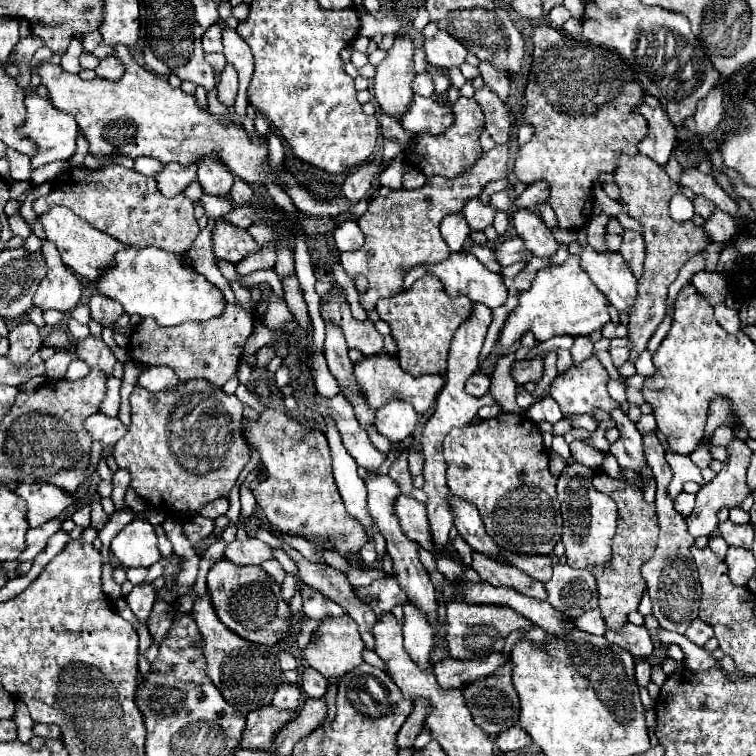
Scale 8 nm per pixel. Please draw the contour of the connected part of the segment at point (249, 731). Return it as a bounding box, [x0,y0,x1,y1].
[241,706,295,750]

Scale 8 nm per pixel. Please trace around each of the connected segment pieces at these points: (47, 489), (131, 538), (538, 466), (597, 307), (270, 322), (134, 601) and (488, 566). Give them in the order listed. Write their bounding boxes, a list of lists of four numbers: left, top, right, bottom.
[[15,484,73,528],[111,518,161,568],[443,412,563,554],[501,256,609,354],[265,294,293,336],[125,582,155,622],[471,550,545,600]]

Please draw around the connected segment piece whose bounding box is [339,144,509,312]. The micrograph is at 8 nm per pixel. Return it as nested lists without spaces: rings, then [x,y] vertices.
[[[505,144],[495,146],[489,152],[481,152],[481,158],[457,178],[429,176],[427,184],[417,190],[395,190],[389,196],[377,196],[369,202],[367,212],[357,220],[365,234],[365,244],[359,252],[341,254],[339,264],[355,282],[357,276],[367,278],[365,292],[359,292],[359,304],[371,312],[379,298],[395,296],[403,290],[403,276],[409,268],[417,264],[437,264],[451,256],[447,242],[439,232],[443,216],[451,212],[461,212],[469,198],[481,194],[483,186],[491,180],[507,176],[509,148]]]

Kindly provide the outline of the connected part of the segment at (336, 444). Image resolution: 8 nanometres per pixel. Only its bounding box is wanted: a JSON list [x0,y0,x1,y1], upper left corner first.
[327,418,371,536]

